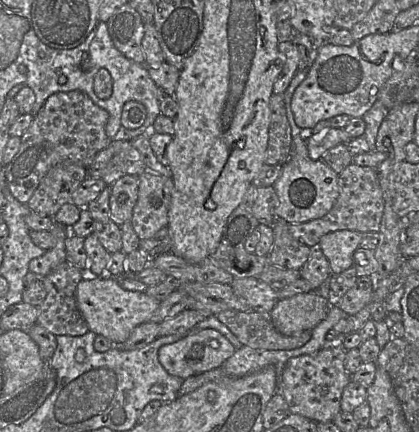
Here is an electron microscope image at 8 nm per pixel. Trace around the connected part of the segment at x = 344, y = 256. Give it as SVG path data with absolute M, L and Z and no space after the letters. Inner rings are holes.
M340 230L320 238L318 246L327 258L331 274L339 274L353 265L353 254L360 246L362 233Z

